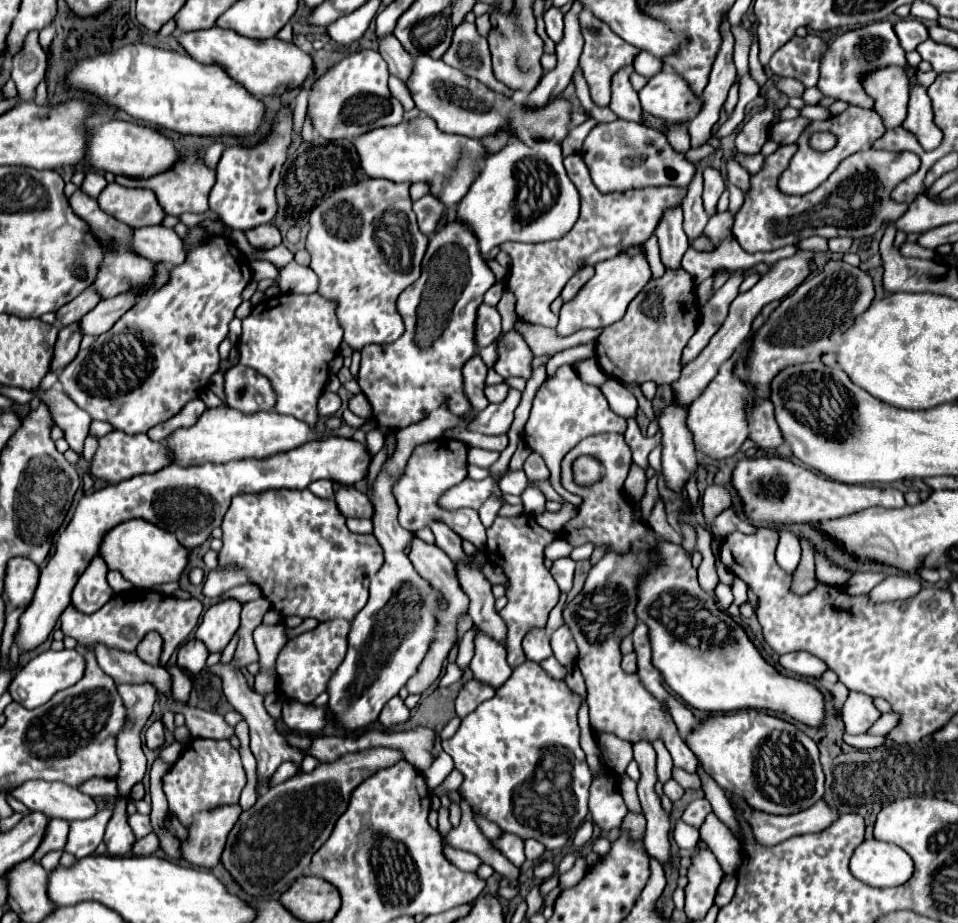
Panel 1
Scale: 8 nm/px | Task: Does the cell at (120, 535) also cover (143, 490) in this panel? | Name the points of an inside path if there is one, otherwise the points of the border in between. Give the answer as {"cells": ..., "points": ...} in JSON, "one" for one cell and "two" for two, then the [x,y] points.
{"cells":"two","points":[[102,540],[105,534],[108,534],[108,531],[113,529],[113,526],[121,525],[124,521],[140,518],[149,522]]}

